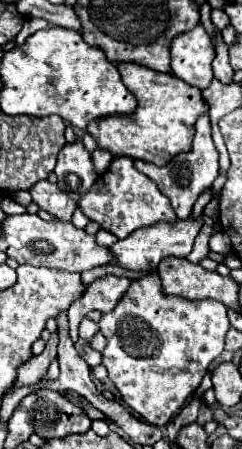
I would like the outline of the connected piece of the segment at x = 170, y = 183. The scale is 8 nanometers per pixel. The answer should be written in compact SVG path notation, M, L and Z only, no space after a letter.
M202 114L196 124L194 124L194 142L192 142L192 150L182 152L178 156L174 156L166 166L154 166L150 162L142 162L142 160L134 160L134 166L138 172L146 174L156 186L158 190L168 196L172 208L192 208L194 202L198 200L198 196L202 192L206 192L212 182L218 176L218 150L212 142L210 136L210 116Z

